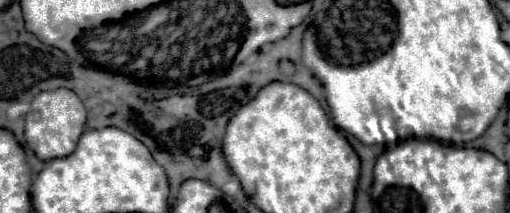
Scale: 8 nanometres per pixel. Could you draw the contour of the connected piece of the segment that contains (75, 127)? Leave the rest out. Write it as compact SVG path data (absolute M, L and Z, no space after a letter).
M42 91L42 95L34 97L32 109L26 115L24 135L34 155L46 161L70 155L76 149L84 125L86 125L86 109L78 99L78 95L74 95L74 91Z

